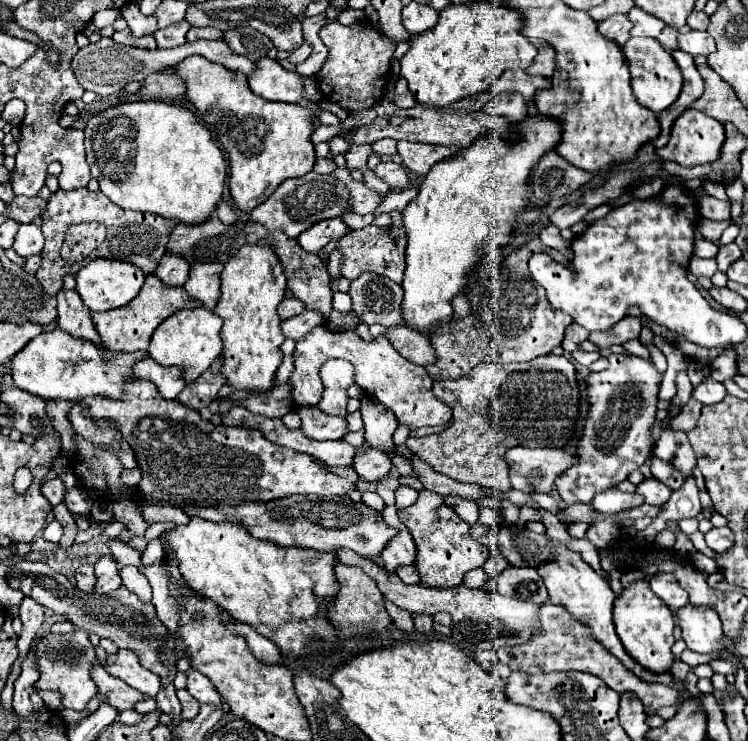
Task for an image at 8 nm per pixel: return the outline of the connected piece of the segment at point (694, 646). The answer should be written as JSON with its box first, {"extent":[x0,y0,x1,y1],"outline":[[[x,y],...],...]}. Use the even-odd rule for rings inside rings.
{"extent":[679,605,723,653],"outline":[[[685,605],[679,613],[679,627],[683,631],[683,639],[691,651],[697,653],[723,653],[723,627],[719,615],[709,607]]]}

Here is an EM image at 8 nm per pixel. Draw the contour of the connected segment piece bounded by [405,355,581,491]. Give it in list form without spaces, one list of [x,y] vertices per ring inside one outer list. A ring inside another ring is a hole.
[[[545,355],[529,363],[479,363],[469,375],[455,381],[435,381],[433,393],[439,401],[451,407],[453,419],[449,427],[439,433],[427,435],[411,443],[405,443],[413,453],[419,455],[425,463],[429,463],[437,473],[443,473],[461,483],[473,483],[479,487],[487,487],[493,491],[509,491],[509,469],[505,453],[517,445],[527,447],[559,447],[563,449],[575,435],[575,425],[579,419],[579,379],[575,371],[575,363],[567,357]]]

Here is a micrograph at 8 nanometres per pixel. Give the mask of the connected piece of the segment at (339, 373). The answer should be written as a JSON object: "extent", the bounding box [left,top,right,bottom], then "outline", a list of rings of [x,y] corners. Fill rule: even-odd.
{"extent":[319,359,355,415],"outline":[[[329,359],[323,363],[321,369],[321,381],[325,385],[323,397],[319,401],[319,409],[327,415],[345,415],[347,411],[347,389],[353,385],[355,369],[345,359]]]}

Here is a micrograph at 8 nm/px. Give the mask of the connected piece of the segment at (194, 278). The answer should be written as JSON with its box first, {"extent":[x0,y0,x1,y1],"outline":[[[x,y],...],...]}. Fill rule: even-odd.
{"extent":[185,263,221,309],"outline":[[[195,263],[189,273],[189,281],[185,285],[185,291],[201,301],[207,309],[215,309],[219,301],[219,285],[221,285],[221,263]]]}

